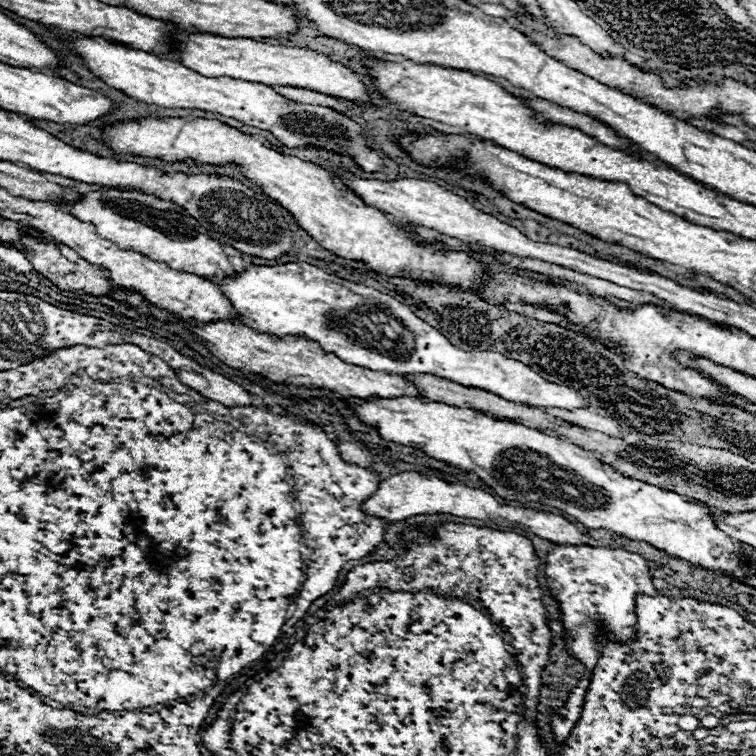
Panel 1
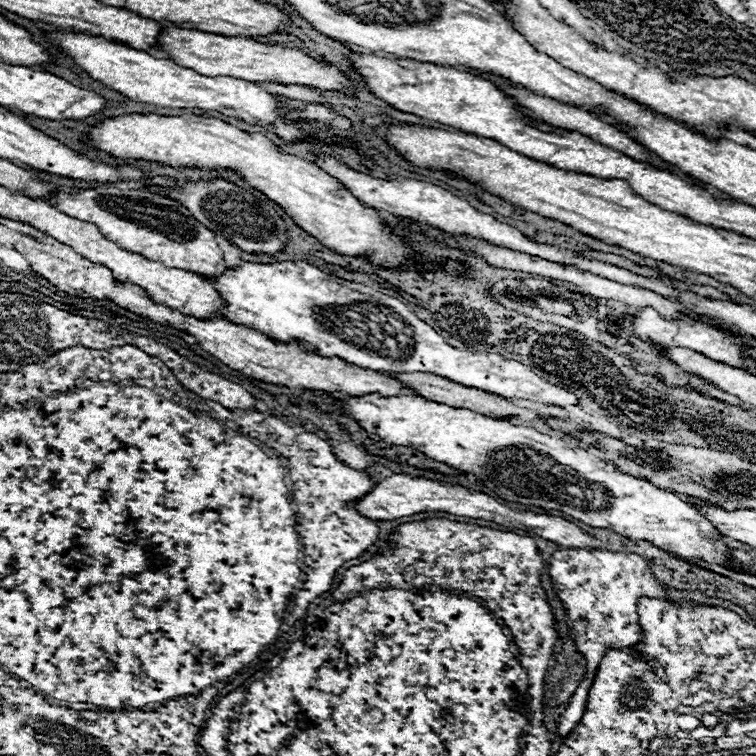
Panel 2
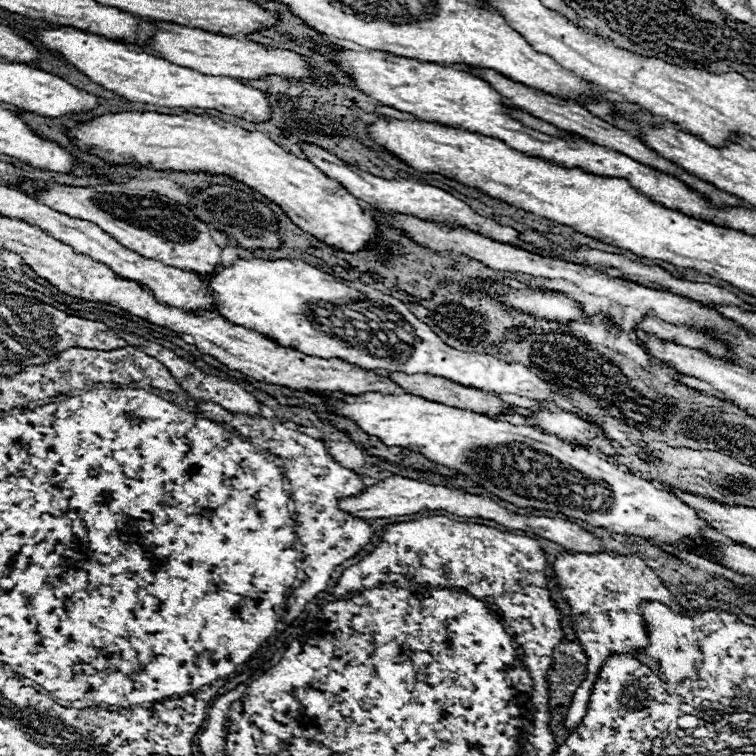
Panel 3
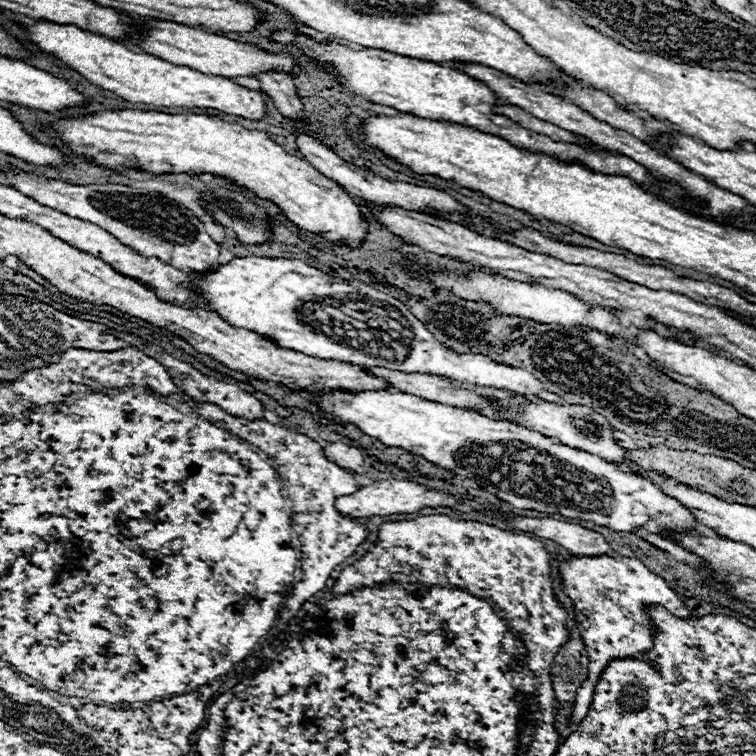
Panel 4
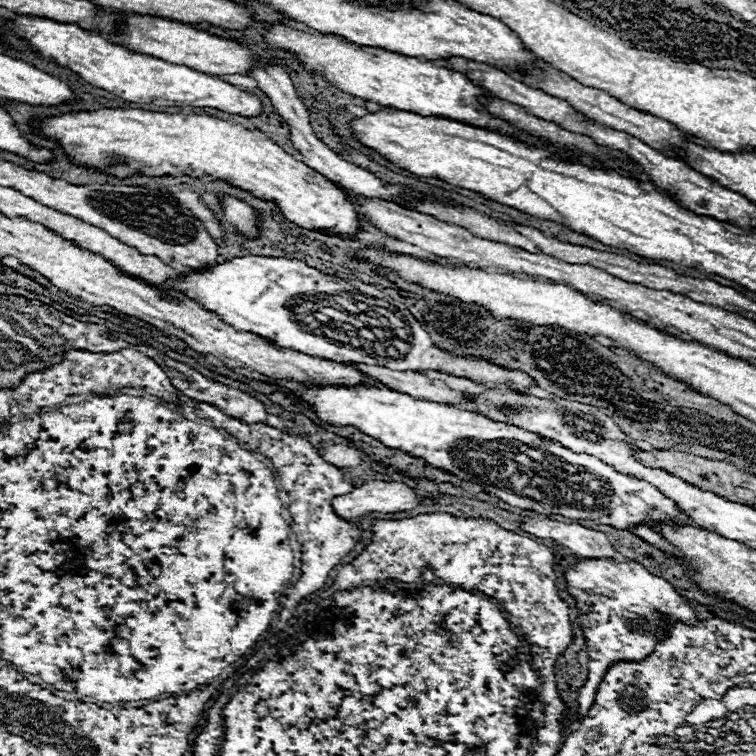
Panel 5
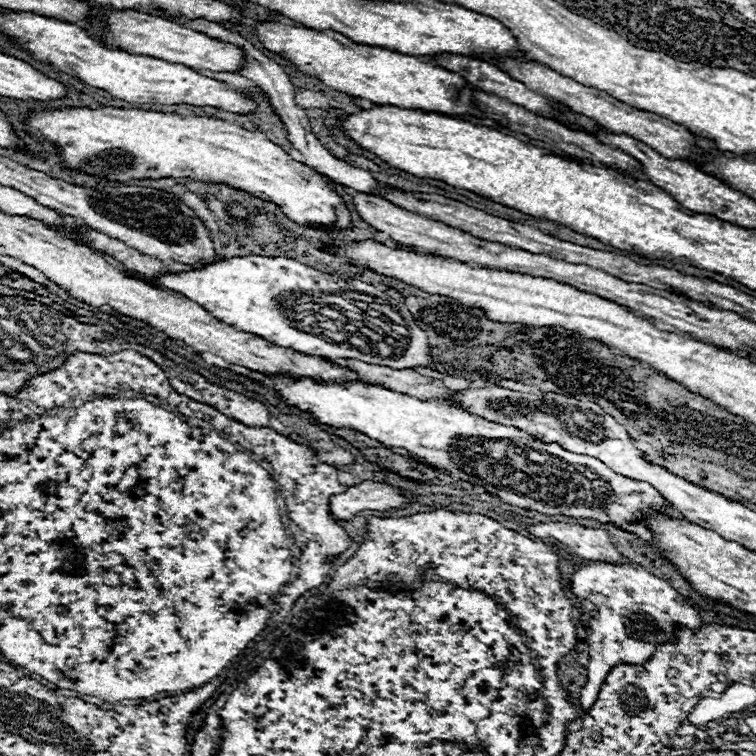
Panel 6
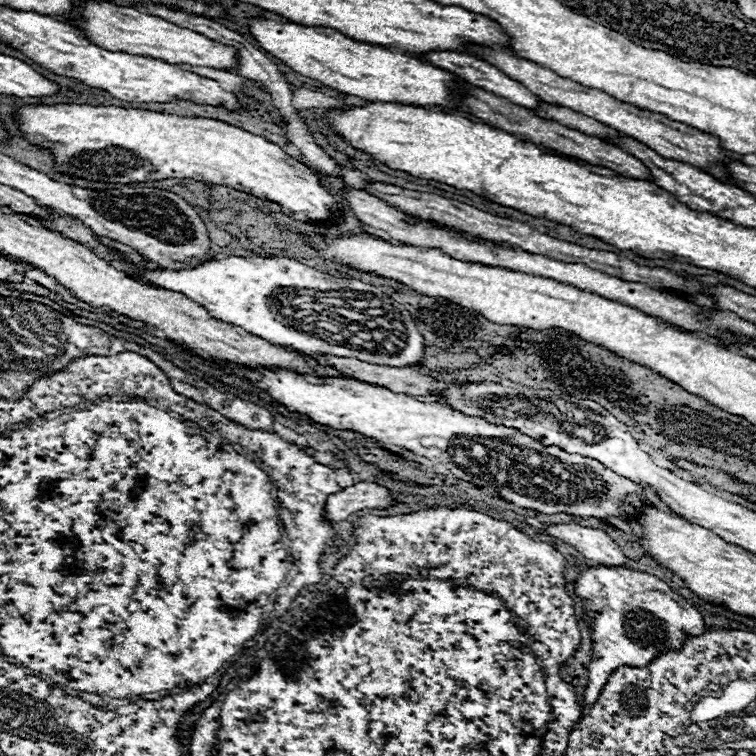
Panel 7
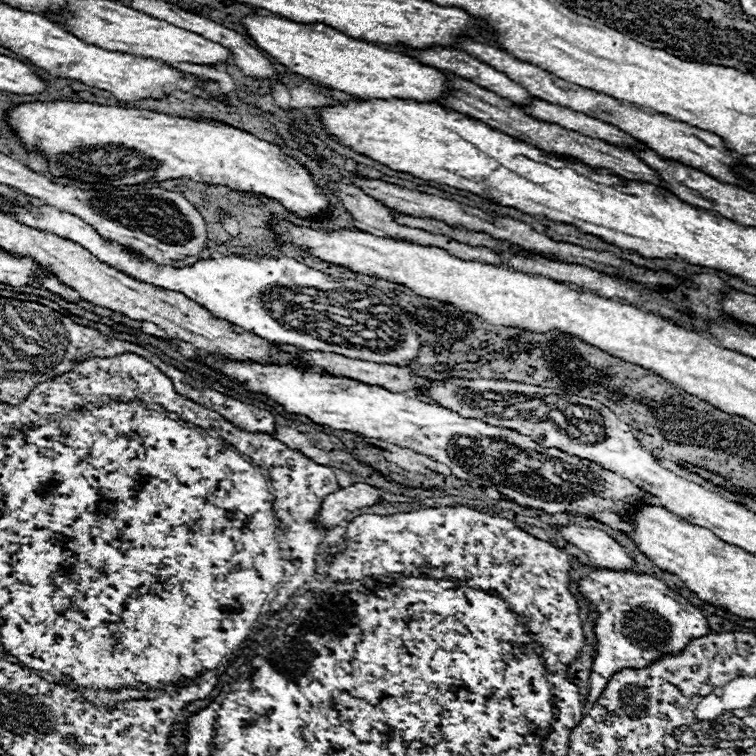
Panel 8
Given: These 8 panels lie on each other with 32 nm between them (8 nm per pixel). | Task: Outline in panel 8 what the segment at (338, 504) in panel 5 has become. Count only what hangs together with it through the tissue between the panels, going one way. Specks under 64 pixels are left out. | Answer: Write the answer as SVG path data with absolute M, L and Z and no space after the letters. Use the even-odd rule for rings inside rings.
M354 484L348 488L340 488L338 492L332 492L326 496L322 502L322 508L318 510L318 526L336 526L342 520L348 518L350 512L362 508L362 506L372 506L380 500L378 488L368 486L368 484Z

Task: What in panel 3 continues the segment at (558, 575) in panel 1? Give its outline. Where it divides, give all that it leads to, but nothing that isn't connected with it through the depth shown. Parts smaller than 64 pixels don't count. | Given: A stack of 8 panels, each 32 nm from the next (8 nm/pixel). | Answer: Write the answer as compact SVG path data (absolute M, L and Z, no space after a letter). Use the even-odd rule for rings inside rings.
M564 552L558 554L554 560L554 574L562 590L562 596L570 602L572 620L578 622L582 620L578 616L584 616L584 622L588 626L584 632L576 632L588 656L588 678L576 690L572 706L564 718L564 726L572 728L580 724L582 718L586 716L594 682L606 658L612 654L634 654L648 646L648 630L640 614L640 602L658 600L674 608L674 612L682 612L682 606L676 600L676 596L664 586L664 582L638 556L620 556L620 554L612 556L608 552L600 554Z

